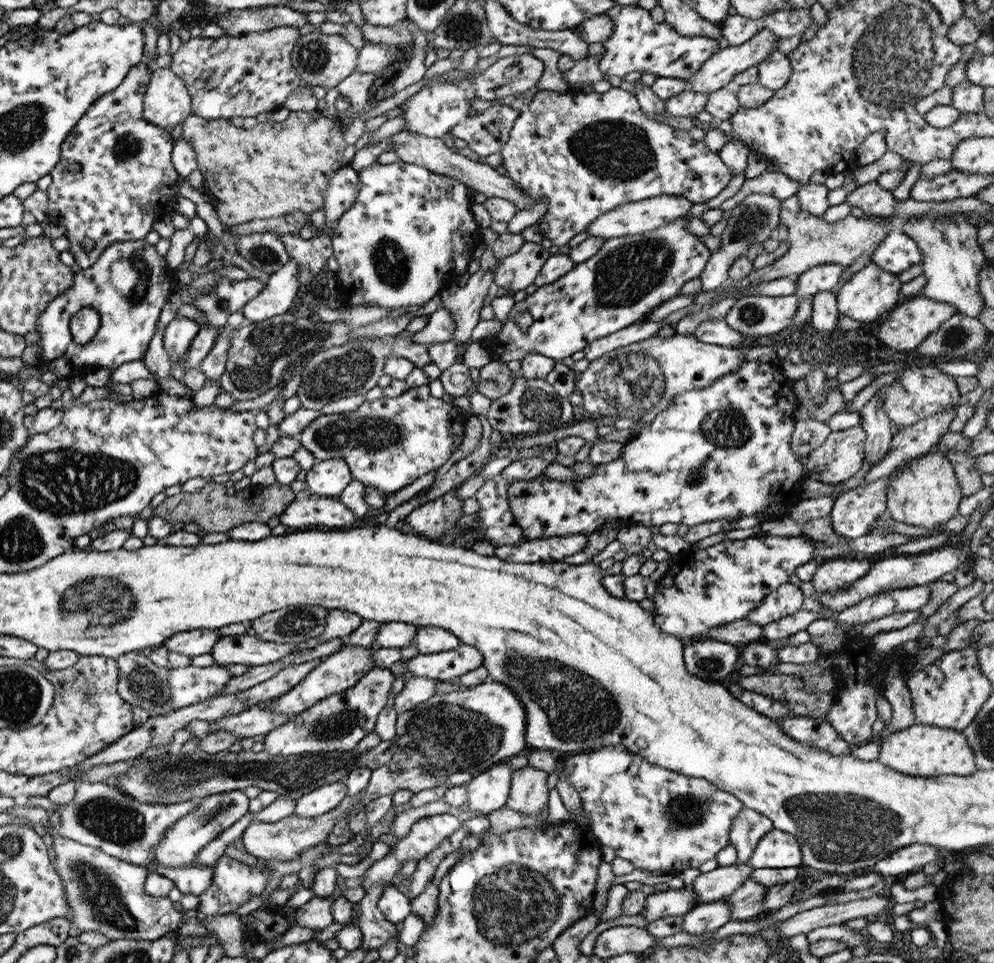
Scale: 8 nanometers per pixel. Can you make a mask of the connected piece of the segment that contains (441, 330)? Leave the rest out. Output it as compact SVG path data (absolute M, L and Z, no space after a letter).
M439 307L429 314L429 320L421 331L412 334L403 329L395 334L393 339L405 337L405 339L411 339L426 348L429 345L449 341L454 330L455 323L453 318L451 318L450 312L445 307Z

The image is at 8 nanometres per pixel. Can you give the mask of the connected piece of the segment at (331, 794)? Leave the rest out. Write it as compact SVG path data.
M341 781L319 786L296 800L293 813L302 817L315 818L335 808L345 796L346 788Z

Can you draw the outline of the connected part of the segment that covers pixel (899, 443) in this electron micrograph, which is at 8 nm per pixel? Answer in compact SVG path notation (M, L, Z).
M955 409L932 414L927 418L917 419L910 425L896 425L896 432L889 441L887 454L868 467L858 486L875 482L882 476L888 476L900 462L918 457L933 450L939 438L948 431L948 424L955 415Z

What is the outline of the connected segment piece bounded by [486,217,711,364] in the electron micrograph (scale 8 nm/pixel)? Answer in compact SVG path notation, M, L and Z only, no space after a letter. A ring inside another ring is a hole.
M681 217L646 233L608 238L591 258L579 264L575 263L571 270L555 282L537 287L533 294L517 295L517 300L502 323L497 337L486 341L495 360L506 364L509 360L523 360L530 352L536 352L551 360L561 361L562 358L581 350L588 342L642 322L659 304L667 303L669 298L678 295L684 282L697 278L709 258L711 247L701 243L698 236L687 232L685 224L687 219ZM523 312L527 312L532 318L525 332L521 332L519 326L514 323L515 316Z

